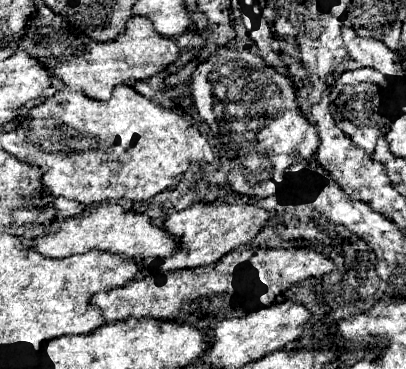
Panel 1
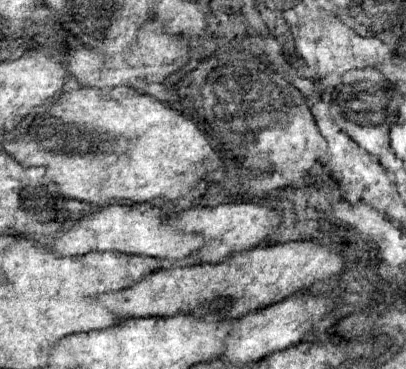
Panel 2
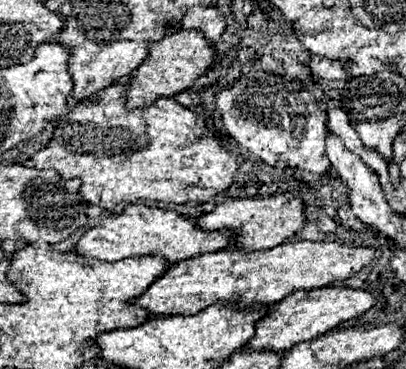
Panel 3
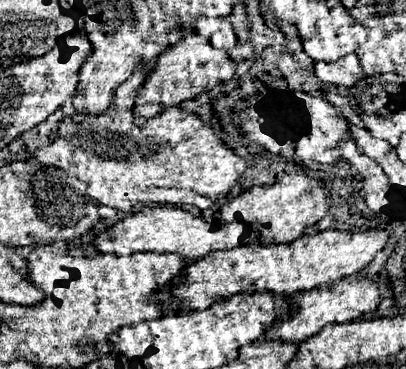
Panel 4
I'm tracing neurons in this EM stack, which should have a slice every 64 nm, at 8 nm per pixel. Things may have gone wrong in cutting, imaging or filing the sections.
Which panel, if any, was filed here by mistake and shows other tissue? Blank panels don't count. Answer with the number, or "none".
none

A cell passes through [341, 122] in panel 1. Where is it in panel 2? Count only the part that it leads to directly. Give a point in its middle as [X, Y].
[365, 105]

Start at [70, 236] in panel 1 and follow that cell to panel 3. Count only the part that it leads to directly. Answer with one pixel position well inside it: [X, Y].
[137, 232]

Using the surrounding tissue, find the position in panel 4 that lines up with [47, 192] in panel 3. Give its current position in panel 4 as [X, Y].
[46, 188]

